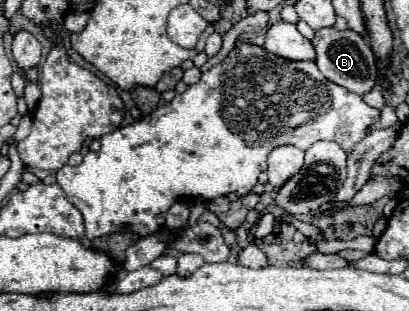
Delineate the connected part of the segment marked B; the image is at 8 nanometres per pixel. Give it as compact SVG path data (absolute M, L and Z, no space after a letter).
M325 27L315 33L315 39L311 43L317 51L317 67L329 81L333 81L357 95L365 95L377 85L379 69L375 63L375 53L359 33L355 33L351 29L337 31L333 27Z

